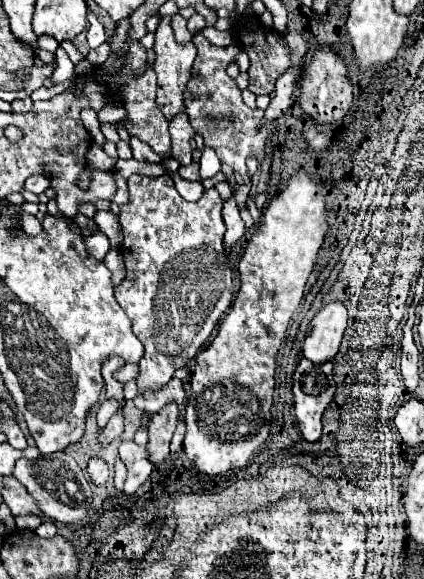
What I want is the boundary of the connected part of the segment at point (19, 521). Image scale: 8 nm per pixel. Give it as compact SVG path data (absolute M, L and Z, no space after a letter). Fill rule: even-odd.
M16 516L16 526L22 530L36 530L42 524L42 518L38 516Z

